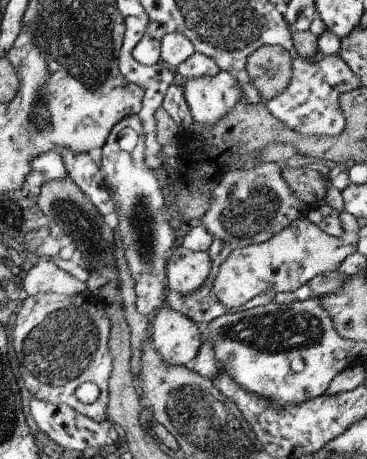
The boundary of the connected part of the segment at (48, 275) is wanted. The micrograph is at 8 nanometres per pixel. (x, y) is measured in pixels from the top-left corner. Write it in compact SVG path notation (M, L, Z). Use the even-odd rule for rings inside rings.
M40 260L20 280L26 295L57 294L73 296L86 292L86 283L80 281L65 270L59 269L52 261Z

